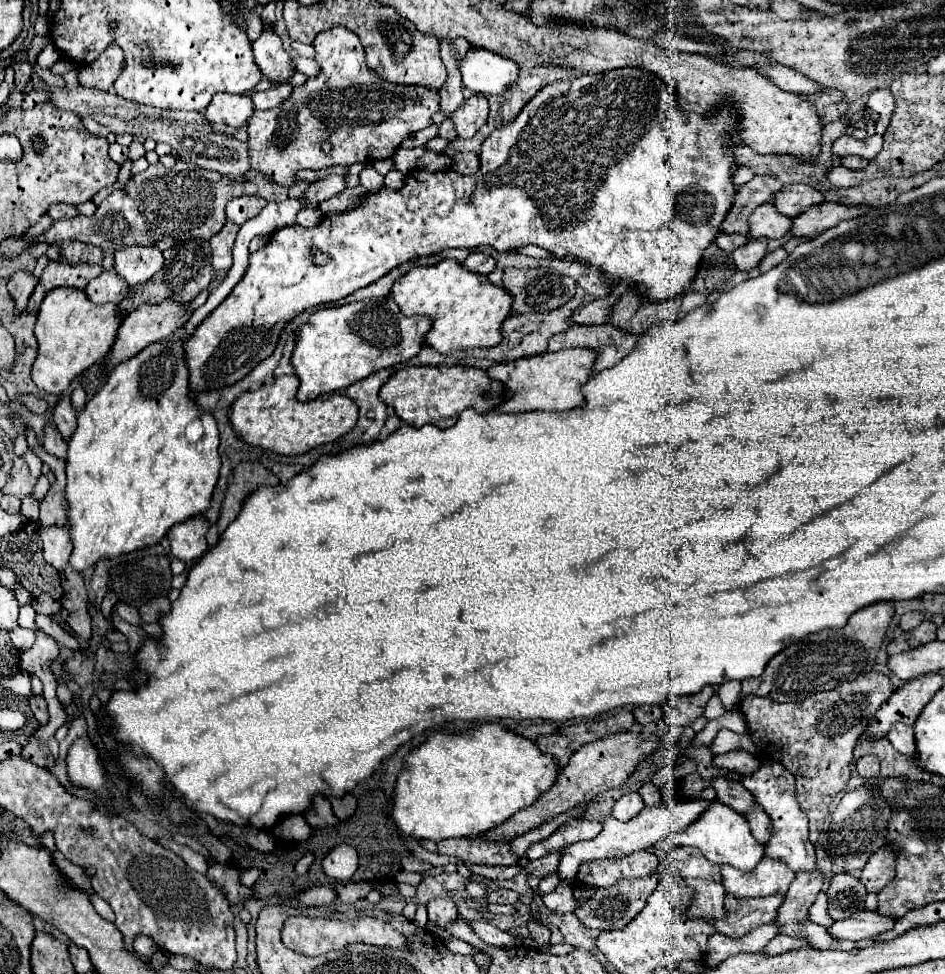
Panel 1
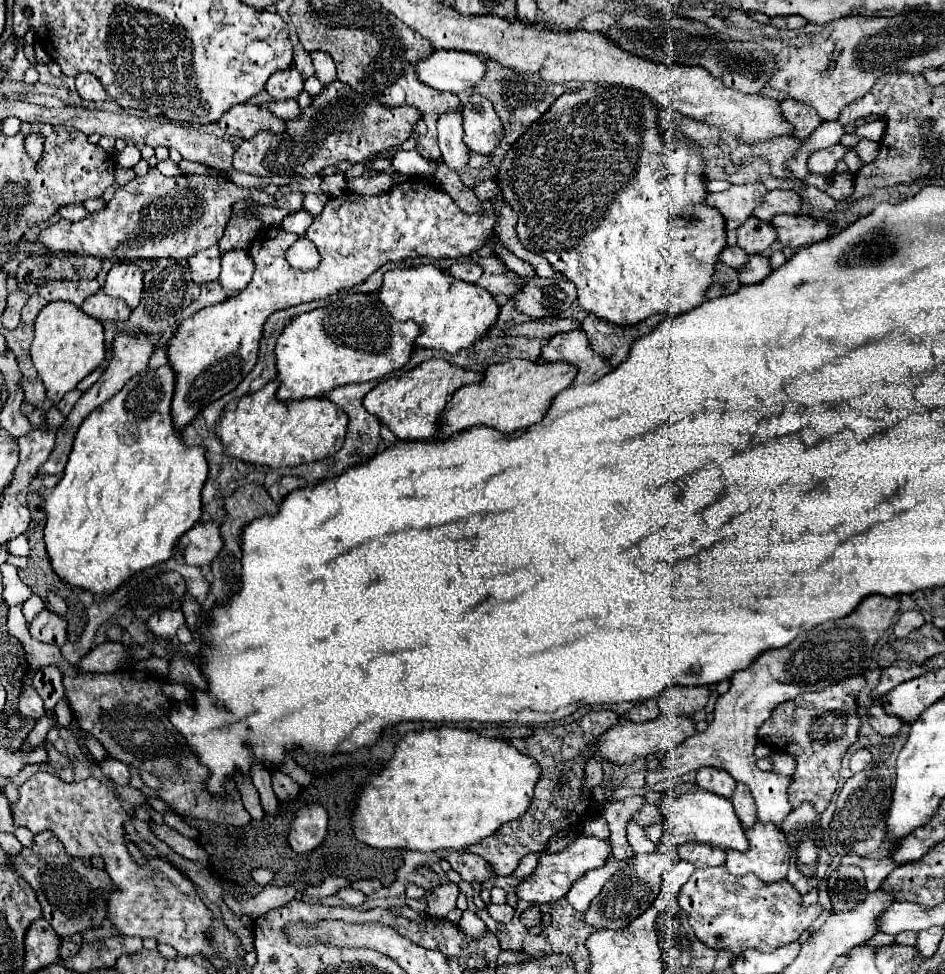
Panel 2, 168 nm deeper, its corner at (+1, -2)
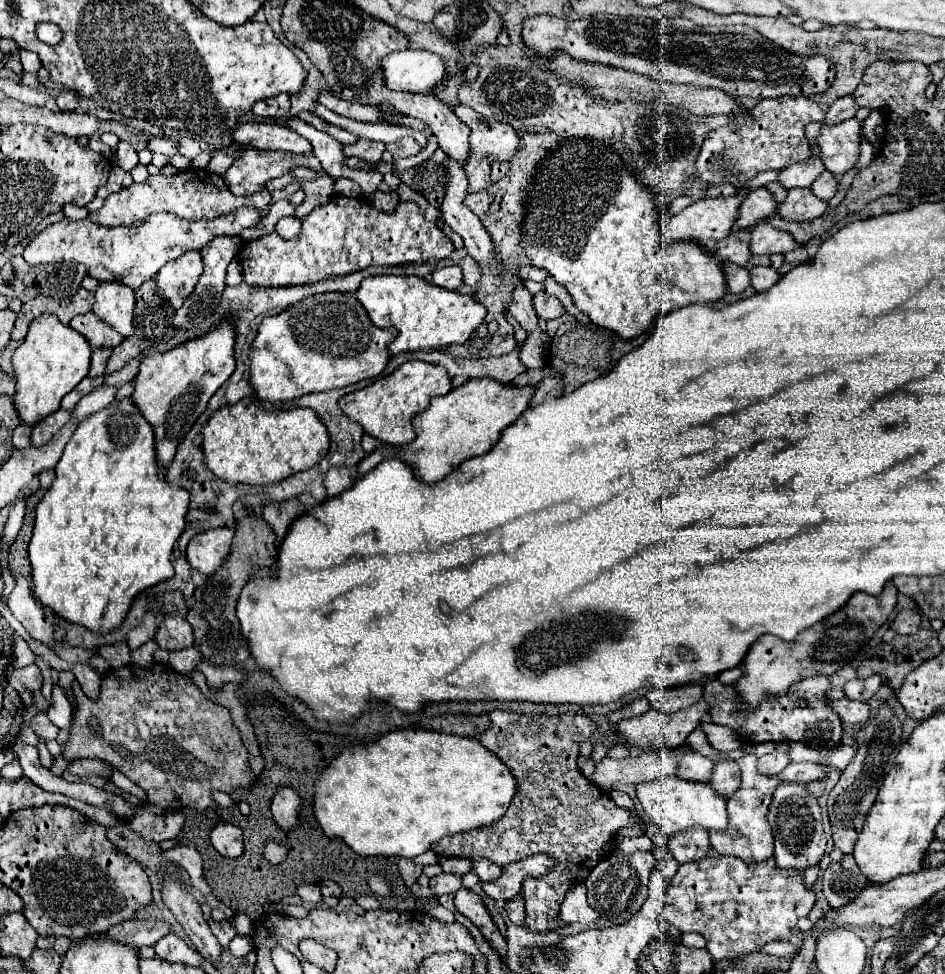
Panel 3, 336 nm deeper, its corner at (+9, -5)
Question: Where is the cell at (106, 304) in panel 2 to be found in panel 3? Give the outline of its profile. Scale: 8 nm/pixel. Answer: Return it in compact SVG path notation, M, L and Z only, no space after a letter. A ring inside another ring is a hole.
M91 311L85 315L77 315L77 319L73 319L69 325L89 341L91 349L117 347L123 341L121 335L117 335L111 327L105 327L105 323L101 323L101 319L93 317Z

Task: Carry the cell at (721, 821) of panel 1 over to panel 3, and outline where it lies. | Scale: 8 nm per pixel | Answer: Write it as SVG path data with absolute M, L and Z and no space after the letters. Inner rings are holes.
M677 775L671 777L661 777L649 783L639 783L637 785L637 799L645 811L645 815L665 833L673 835L679 831L685 831L689 827L707 827L707 829L717 829L725 831L727 825L727 807L725 799L713 791L709 783L693 783L693 781L683 781Z

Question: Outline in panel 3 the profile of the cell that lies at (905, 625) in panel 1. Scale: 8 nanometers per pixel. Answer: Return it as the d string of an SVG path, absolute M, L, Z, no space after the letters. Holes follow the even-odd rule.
M913 609L899 611L897 617L895 617L893 623L891 623L891 629L893 629L895 633L903 633L903 635L915 633L919 627L921 627L921 615L919 615L917 611L913 611Z

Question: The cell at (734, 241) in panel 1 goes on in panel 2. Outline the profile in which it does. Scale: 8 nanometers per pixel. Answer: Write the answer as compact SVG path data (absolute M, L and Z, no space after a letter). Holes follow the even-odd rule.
M725 246L723 252L719 254L719 260L729 264L731 268L741 268L745 264L745 260L747 260L747 252L743 248L739 248L739 246Z

